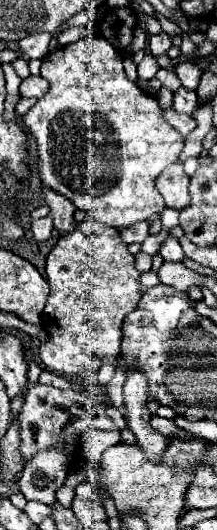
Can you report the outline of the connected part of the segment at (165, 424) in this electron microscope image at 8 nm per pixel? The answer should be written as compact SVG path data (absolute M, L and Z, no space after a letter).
M152 415L151 417L151 425L153 426L153 428L155 428L164 436L176 436L181 439L189 439L191 437L194 437L188 431L177 427L177 425L175 425L174 423L174 420L162 418L157 415Z

